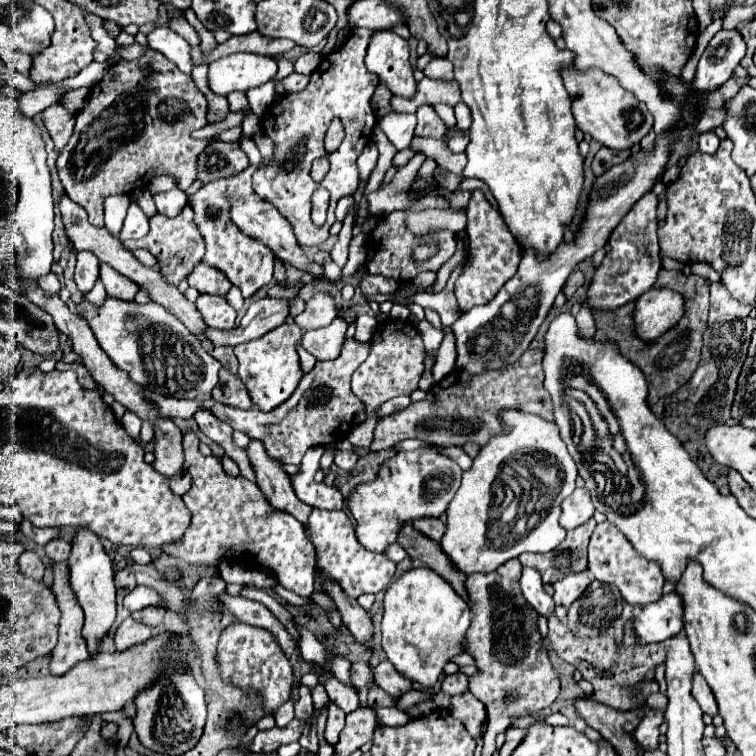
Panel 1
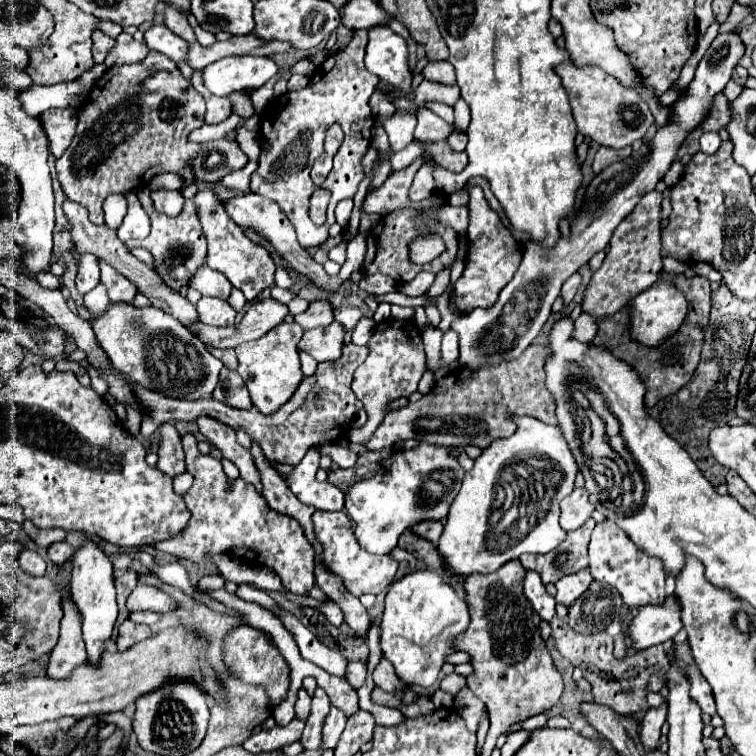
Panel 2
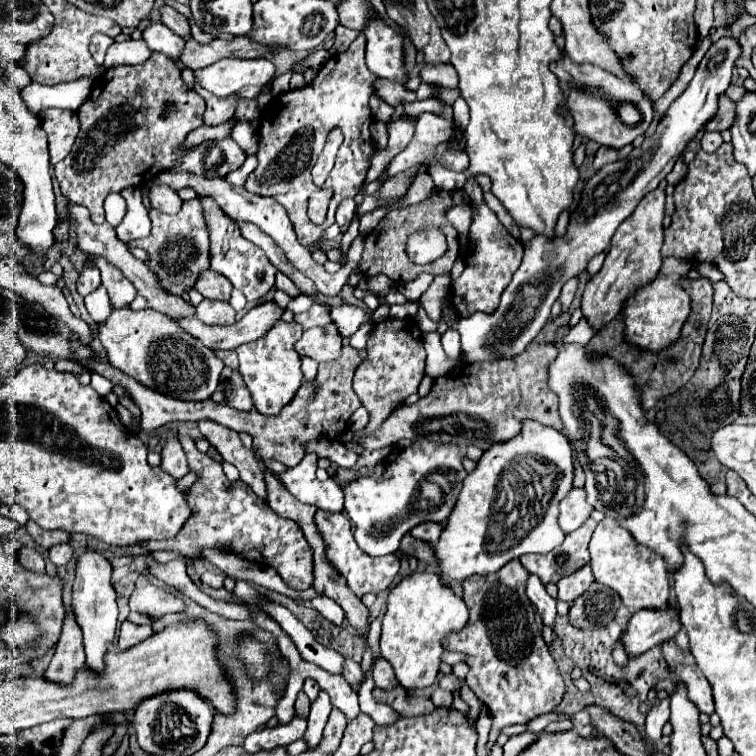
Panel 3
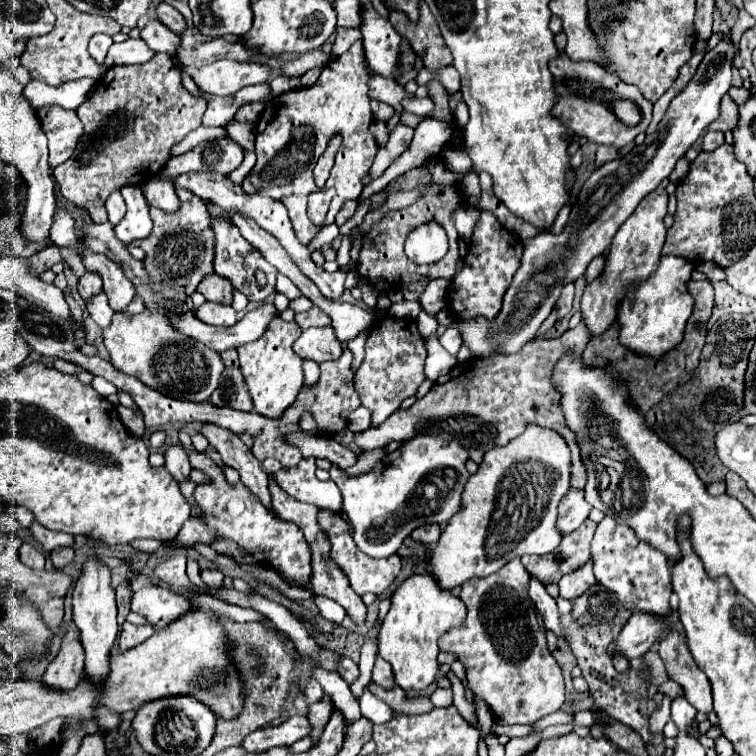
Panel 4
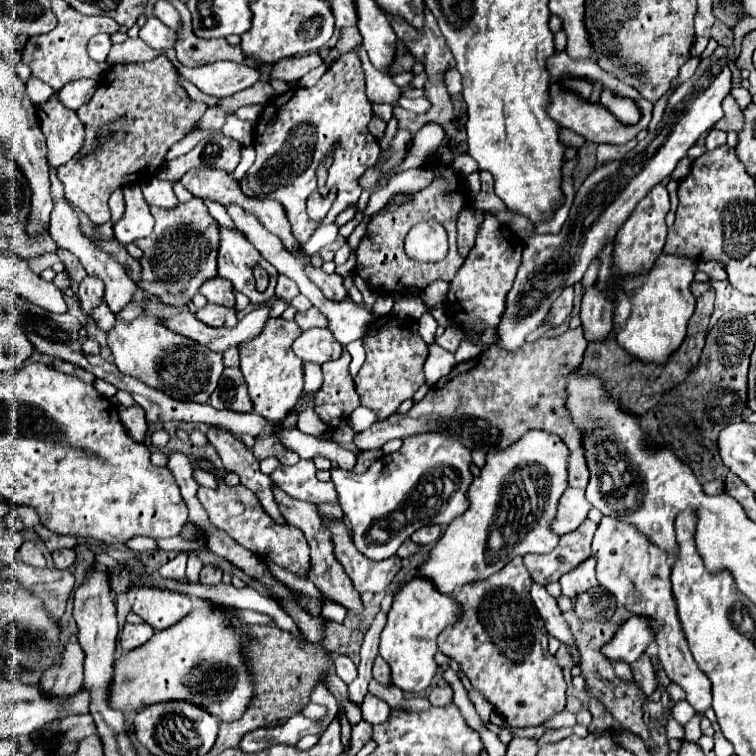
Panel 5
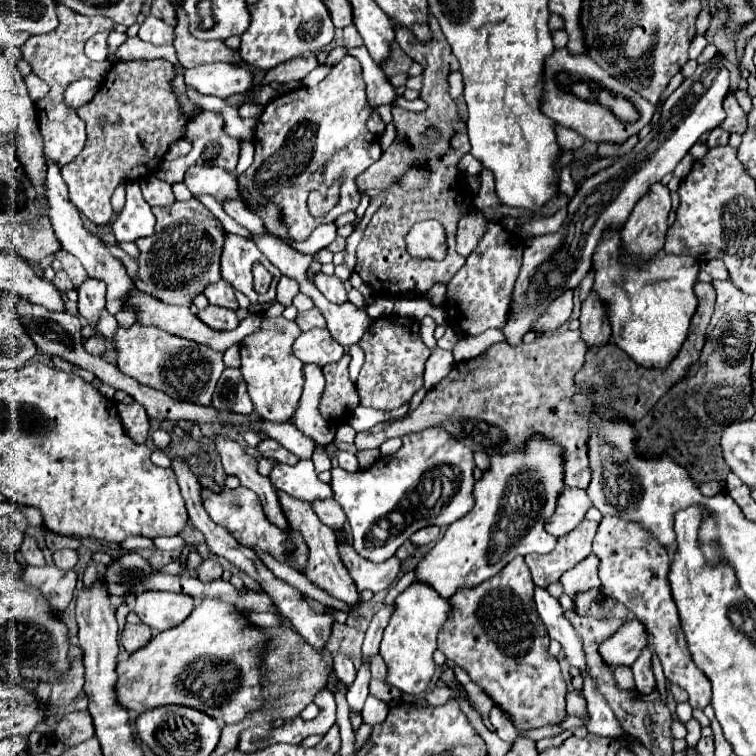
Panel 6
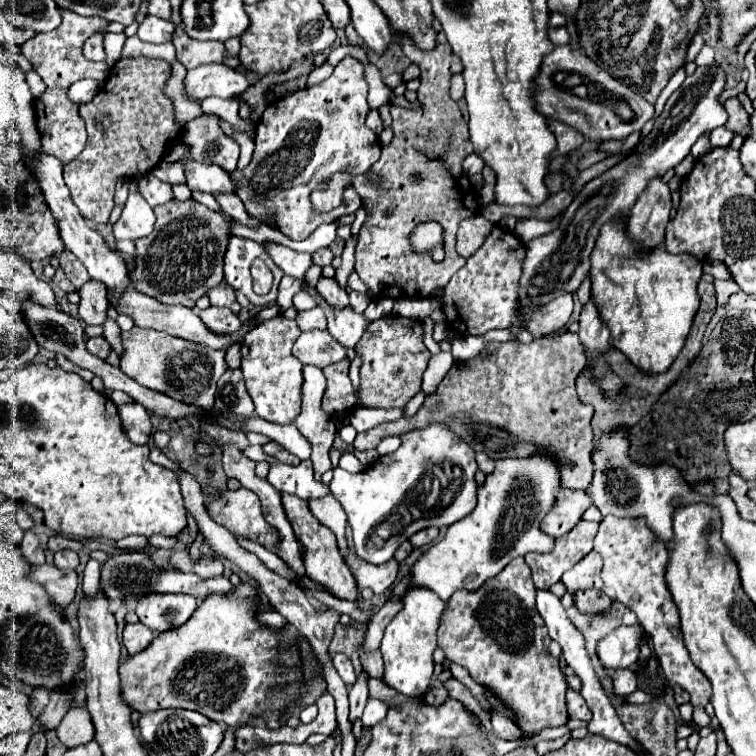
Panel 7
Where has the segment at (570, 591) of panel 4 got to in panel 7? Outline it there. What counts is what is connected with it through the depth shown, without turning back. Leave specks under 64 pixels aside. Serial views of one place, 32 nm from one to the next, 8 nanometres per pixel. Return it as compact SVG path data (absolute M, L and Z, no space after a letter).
M590 552L574 568L564 572L562 582L564 582L568 594L576 594L578 590L588 590L588 588L602 588L600 556L596 552Z

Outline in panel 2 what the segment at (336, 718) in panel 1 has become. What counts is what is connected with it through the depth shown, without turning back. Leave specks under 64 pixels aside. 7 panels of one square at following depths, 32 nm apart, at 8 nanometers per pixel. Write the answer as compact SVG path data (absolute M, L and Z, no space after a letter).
M332 706L322 730L322 748L336 748L344 726L346 726L346 714L336 706Z

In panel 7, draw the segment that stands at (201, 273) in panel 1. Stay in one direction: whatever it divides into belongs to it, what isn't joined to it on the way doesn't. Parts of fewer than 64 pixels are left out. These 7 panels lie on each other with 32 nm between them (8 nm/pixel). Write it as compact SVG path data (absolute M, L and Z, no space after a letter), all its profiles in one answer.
M220 282L216 288L210 288L206 296L210 298L210 304L212 306L226 306L232 312L238 312L240 310L240 304L236 302L234 290L228 288L228 284L224 284L224 282Z

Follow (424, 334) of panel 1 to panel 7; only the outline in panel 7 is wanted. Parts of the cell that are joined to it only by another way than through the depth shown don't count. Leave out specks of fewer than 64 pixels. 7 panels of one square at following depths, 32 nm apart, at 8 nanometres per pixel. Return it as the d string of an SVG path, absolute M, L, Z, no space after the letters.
M440 350L438 354L434 354L428 362L428 368L426 368L424 376L422 376L422 390L426 394L432 394L436 390L436 386L440 384L440 380L448 374L448 370L452 368L454 362L455 360L450 352Z

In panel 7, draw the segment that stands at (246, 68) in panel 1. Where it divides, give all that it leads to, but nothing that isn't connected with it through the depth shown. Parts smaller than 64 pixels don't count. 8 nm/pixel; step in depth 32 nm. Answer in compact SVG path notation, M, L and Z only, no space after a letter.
M204 64L188 70L184 86L188 98L202 100L206 96L218 98L240 96L250 84L244 70L230 68L226 64Z

